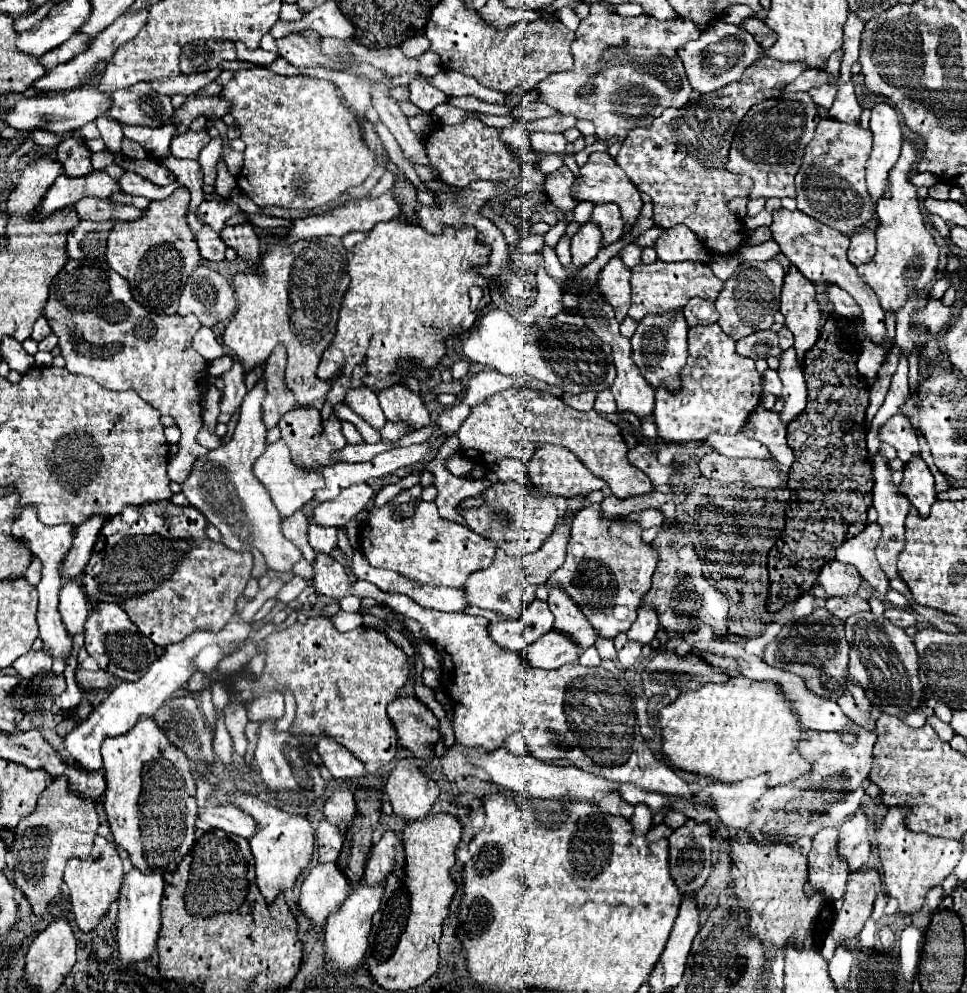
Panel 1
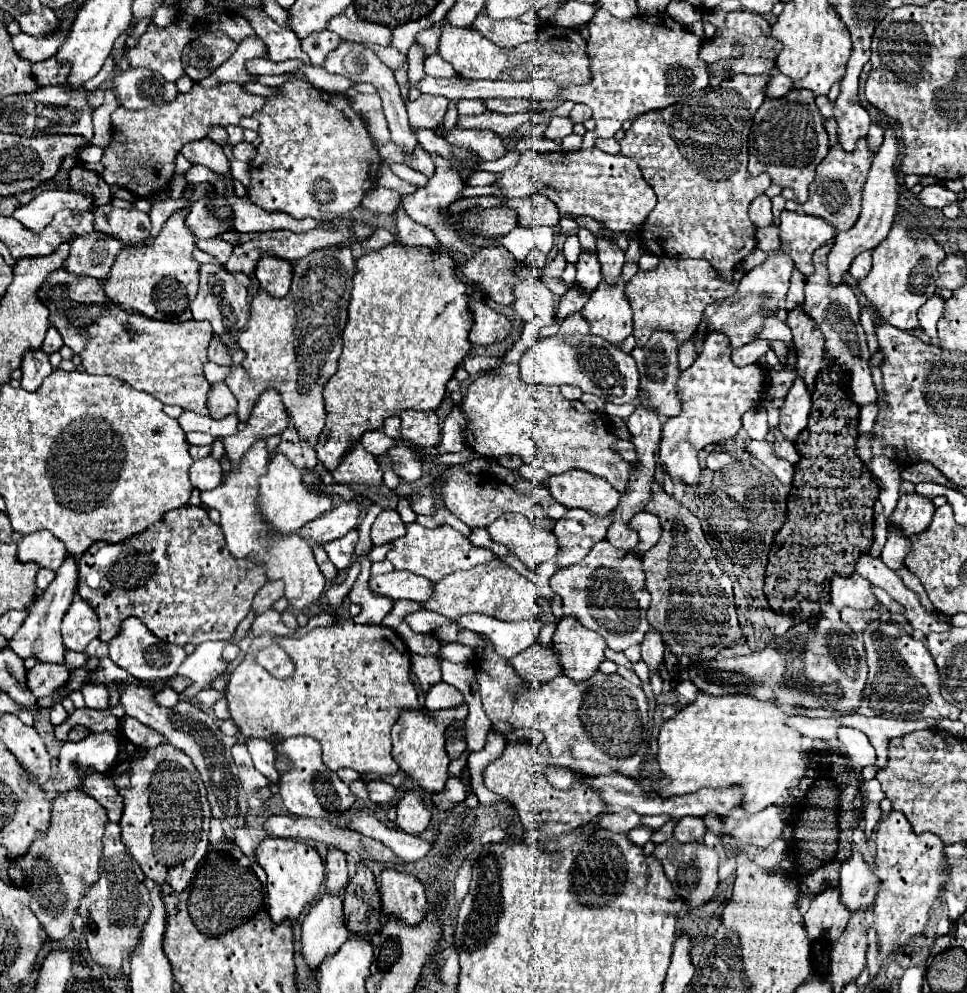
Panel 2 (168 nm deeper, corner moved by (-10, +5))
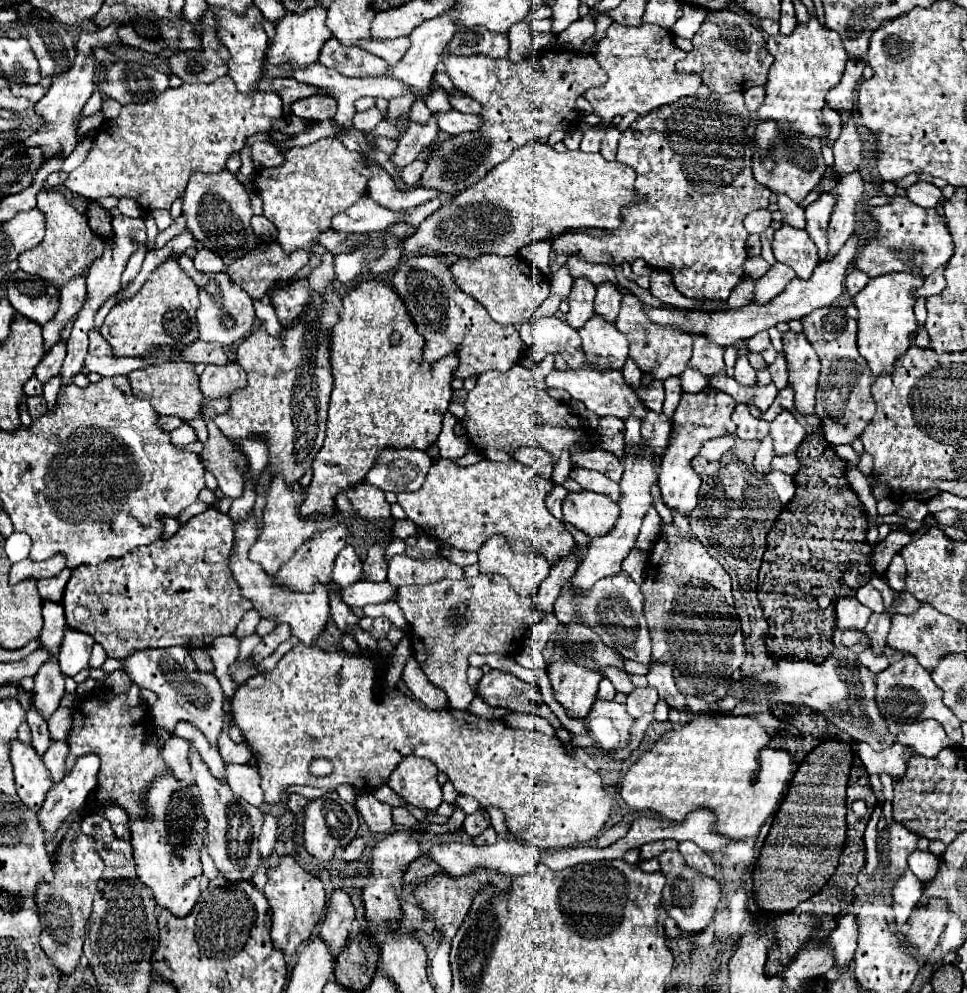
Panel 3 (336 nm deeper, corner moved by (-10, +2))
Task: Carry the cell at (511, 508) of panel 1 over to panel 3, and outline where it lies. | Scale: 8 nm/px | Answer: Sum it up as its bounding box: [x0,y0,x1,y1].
[478,537,550,597]

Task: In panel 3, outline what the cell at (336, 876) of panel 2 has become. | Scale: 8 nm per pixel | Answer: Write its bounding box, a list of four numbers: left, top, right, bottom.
[320,887,354,955]

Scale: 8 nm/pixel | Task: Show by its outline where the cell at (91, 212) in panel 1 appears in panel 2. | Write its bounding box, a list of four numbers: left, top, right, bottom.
[94,204,150,246]

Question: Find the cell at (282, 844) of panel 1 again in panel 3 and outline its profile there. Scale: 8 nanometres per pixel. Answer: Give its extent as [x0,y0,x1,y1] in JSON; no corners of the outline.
[264,855,326,955]

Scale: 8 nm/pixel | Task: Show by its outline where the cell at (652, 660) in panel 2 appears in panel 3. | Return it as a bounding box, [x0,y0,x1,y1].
[646,661,686,709]

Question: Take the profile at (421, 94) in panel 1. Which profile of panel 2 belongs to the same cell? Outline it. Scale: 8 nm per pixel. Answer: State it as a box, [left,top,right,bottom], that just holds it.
[406,94,448,130]

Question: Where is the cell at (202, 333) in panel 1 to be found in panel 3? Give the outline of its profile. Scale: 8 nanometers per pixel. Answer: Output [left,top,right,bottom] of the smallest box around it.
[200,363,246,407]

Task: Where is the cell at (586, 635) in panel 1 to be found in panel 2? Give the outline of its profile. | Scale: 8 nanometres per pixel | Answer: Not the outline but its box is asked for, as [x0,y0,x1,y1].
[552,616,606,682]

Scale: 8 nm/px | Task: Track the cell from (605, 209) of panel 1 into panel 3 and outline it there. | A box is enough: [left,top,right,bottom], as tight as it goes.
[594,281,620,321]

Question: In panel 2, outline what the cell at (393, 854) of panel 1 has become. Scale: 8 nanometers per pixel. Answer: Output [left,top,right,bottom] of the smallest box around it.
[380,870,428,926]

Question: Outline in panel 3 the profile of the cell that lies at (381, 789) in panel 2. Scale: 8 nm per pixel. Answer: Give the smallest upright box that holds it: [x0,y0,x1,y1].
[392,807,416,829]

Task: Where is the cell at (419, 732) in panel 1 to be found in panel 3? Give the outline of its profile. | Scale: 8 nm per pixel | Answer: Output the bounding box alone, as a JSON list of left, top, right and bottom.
[388,757,442,809]

